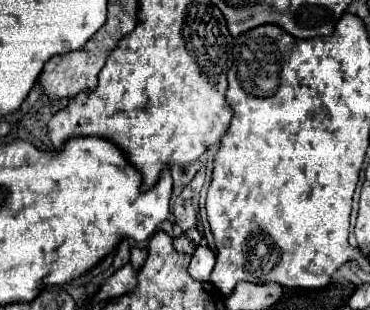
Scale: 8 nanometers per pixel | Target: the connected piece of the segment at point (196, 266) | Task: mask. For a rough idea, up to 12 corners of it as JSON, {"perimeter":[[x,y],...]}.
{"perimeter":[[198,245],[192,253],[188,273],[208,281],[214,269],[214,253]]}

